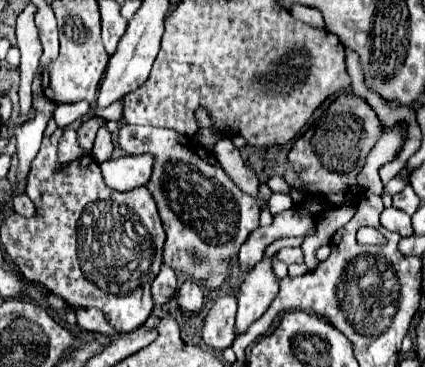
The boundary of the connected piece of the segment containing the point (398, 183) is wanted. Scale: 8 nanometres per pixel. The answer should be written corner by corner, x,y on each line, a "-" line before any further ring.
400,170
400,176
392,178
388,184
384,184
382,194
390,194
390,196
394,196
396,192
404,190
404,186
406,186
406,182
404,182
404,174
406,174
406,170

